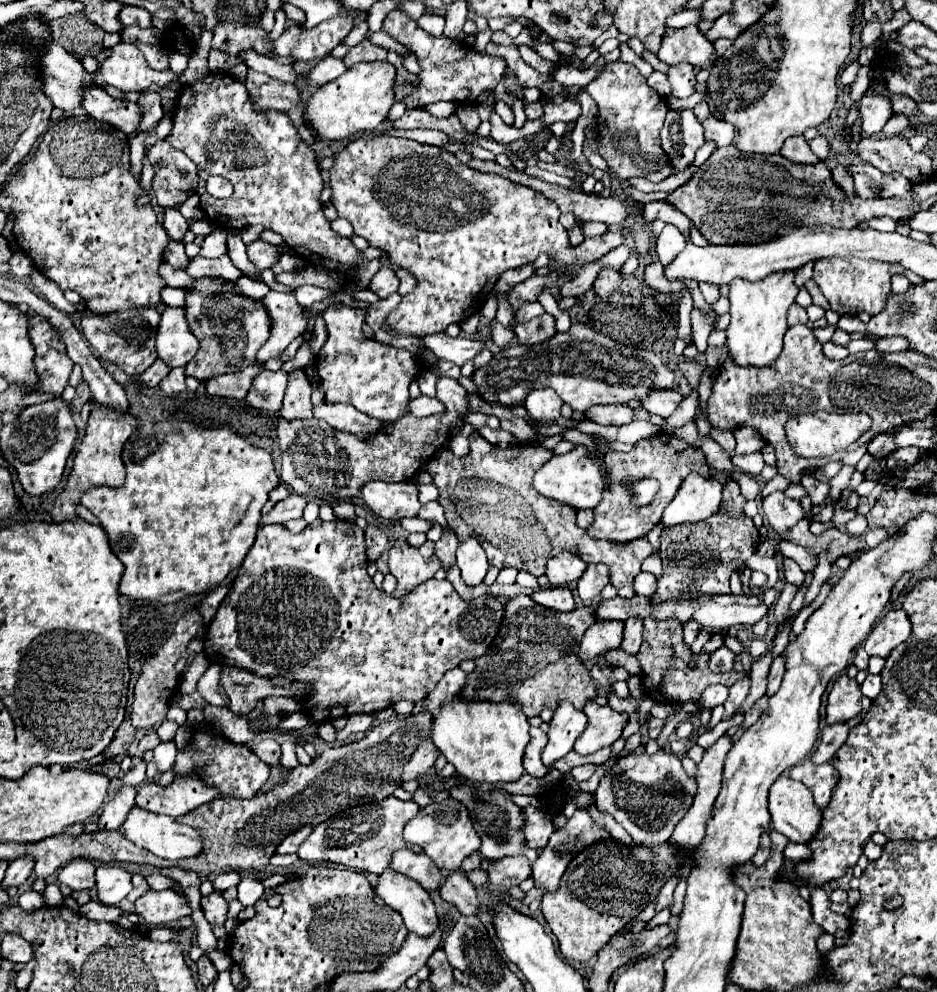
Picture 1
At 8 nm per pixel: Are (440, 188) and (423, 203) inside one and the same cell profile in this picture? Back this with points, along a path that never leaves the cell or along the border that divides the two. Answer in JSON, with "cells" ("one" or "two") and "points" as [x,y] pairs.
{"cells":"one","points":[[433,197]]}

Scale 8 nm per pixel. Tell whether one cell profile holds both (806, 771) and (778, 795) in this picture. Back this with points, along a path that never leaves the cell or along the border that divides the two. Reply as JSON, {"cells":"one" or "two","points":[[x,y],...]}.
{"cells":"two","points":[[787,774],[789,778],[802,782],[809,788],[812,792],[814,803],[822,811]]}

